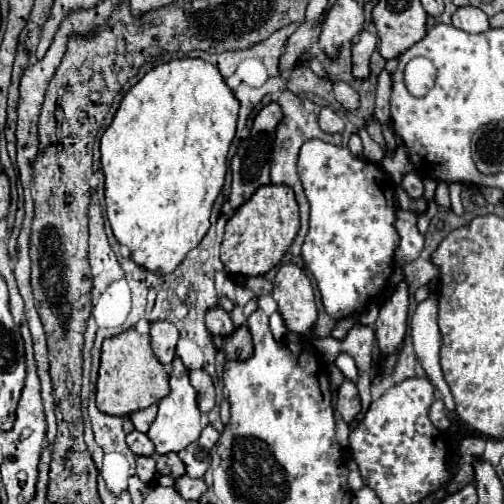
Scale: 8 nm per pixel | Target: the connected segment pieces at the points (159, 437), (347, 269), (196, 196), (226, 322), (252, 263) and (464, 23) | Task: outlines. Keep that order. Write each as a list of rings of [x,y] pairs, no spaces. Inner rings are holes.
[[[174,357],[172,361],[172,373],[170,373],[170,393],[158,403],[158,417],[154,419],[154,423],[150,425],[148,437],[156,447],[158,455],[164,453],[178,453],[184,447],[188,447],[190,443],[194,443],[200,437],[202,425],[200,425],[200,409],[198,409],[198,399],[196,399],[196,389],[190,383],[188,377],[188,369],[184,367],[180,357]]]
[[[310,139],[302,145],[298,155],[298,175],[310,203],[310,229],[302,245],[302,259],[316,279],[326,313],[332,319],[358,315],[368,307],[368,303],[382,295],[392,275],[394,251],[400,243],[400,235],[394,225],[396,199],[394,193],[388,193],[392,189],[392,179],[378,163],[364,163],[364,159],[354,157],[347,147],[324,143],[320,139]]]
[[[174,59],[170,63],[154,67],[122,99],[114,121],[110,123],[110,127],[106,129],[106,133],[102,135],[102,147],[100,147],[100,151],[102,151],[102,169],[104,169],[104,175],[106,175],[106,207],[108,207],[106,213],[108,213],[108,221],[112,225],[112,233],[114,233],[116,241],[120,245],[126,245],[130,249],[130,257],[134,259],[136,265],[140,265],[140,267],[144,267],[148,271],[154,271],[158,275],[172,273],[182,263],[182,259],[186,257],[186,253],[190,249],[194,249],[202,241],[202,237],[206,235],[206,231],[210,227],[212,205],[214,205],[214,201],[220,195],[222,185],[224,185],[226,155],[228,155],[230,143],[232,143],[234,133],[236,133],[238,107],[240,107],[240,103],[234,97],[234,93],[228,89],[228,85],[224,83],[220,71],[214,65],[210,65],[210,63],[202,61],[202,59]]]
[[[220,307],[210,309],[206,313],[206,327],[216,337],[228,337],[236,329],[234,323],[232,323],[232,319],[230,319],[230,315],[224,309],[220,309]]]
[[[264,185],[228,219],[220,247],[220,259],[226,265],[226,271],[232,275],[264,275],[286,255],[298,229],[300,217],[294,191],[288,185]]]
[[[458,7],[458,11],[452,15],[452,25],[466,33],[482,33],[490,29],[488,15],[476,7]]]

